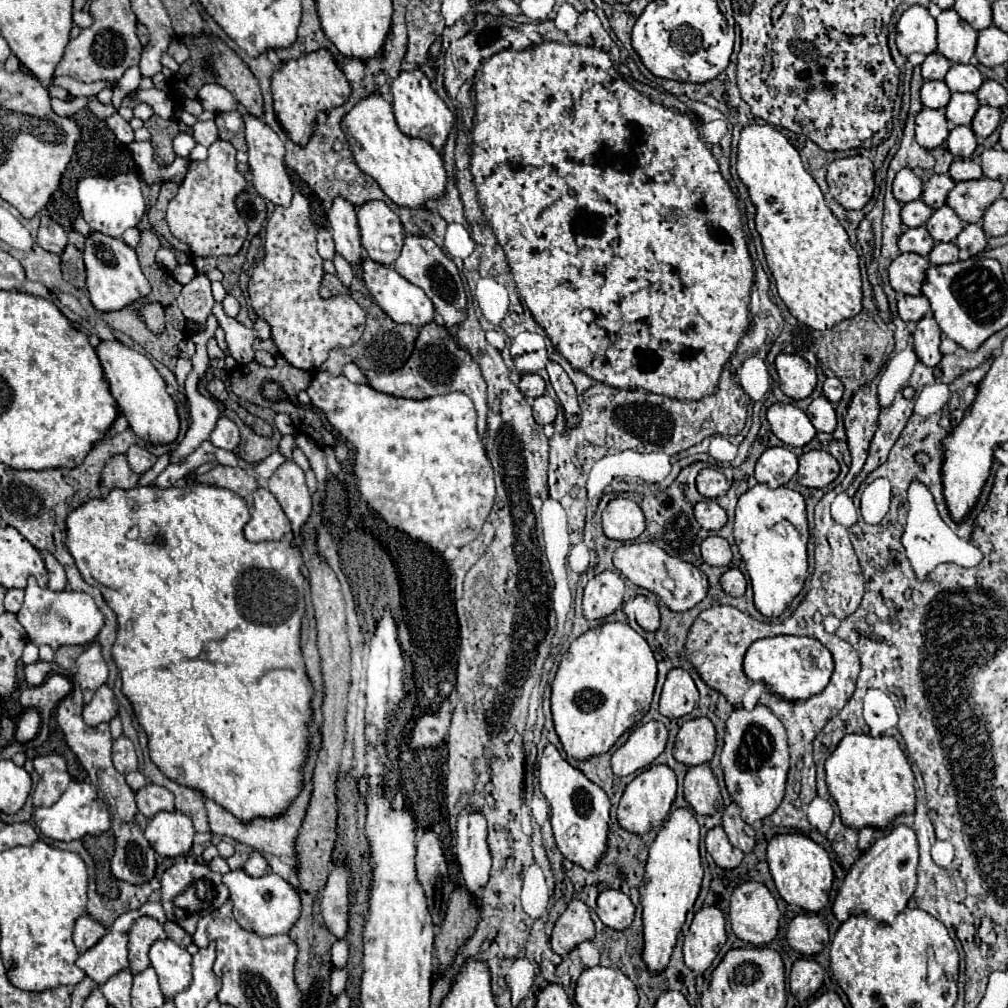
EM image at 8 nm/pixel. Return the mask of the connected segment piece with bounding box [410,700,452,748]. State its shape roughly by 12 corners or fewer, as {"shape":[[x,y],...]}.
{"shape":[[452,706],[424,714],[410,736],[412,748],[440,744],[450,728]]}

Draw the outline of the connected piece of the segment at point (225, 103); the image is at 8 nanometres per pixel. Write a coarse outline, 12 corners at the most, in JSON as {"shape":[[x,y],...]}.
{"shape":[[204,84],[198,100],[216,114],[238,110],[234,96],[220,84]]}

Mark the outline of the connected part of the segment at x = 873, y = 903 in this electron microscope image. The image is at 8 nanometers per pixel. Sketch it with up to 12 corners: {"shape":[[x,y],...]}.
{"shape":[[916,834],[862,852],[832,904],[892,924],[916,888]]}

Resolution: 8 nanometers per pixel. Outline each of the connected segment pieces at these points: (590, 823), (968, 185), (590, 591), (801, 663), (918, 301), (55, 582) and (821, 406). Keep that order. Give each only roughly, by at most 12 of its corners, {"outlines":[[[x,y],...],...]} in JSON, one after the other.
{"outlines":[[[552,744],[538,762],[560,852],[594,870],[610,800]],[[992,178],[958,182],[946,204],[966,224],[1002,196]],[[616,572],[594,576],[584,588],[586,620],[622,608],[625,582]],[[816,638],[756,640],[744,674],[784,700],[820,694],[834,662]],[[898,294],[902,320],[918,322],[930,312],[926,296]],[[42,552],[50,582],[50,590],[66,590],[68,578],[62,564],[50,554]],[[824,396],[808,406],[818,432],[834,432],[836,412]]]}

